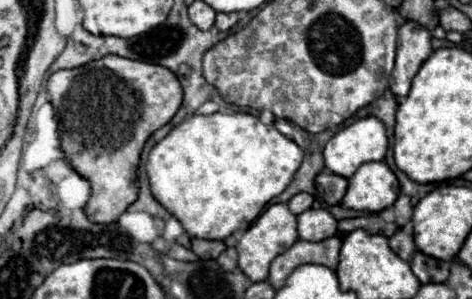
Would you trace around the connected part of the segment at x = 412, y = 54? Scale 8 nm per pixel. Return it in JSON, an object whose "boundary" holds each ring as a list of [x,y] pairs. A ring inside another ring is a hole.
{"boundary":[[[407,21],[405,25],[399,27],[397,59],[389,79],[389,89],[393,91],[395,97],[399,99],[407,97],[413,77],[417,75],[419,67],[427,61],[431,53],[433,53],[431,33],[425,27],[421,27],[415,21]]]}

